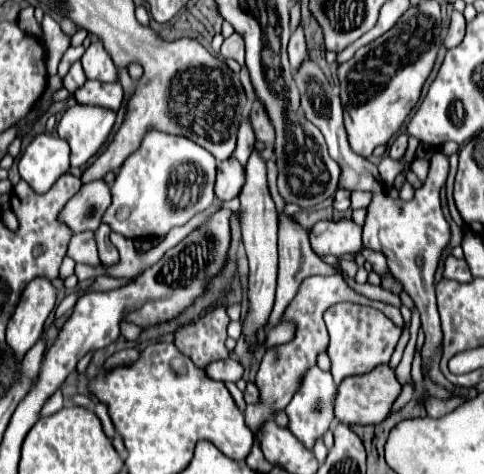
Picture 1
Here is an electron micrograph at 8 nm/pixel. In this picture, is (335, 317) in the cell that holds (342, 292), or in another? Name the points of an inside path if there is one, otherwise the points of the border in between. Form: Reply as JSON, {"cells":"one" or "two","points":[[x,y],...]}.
{"cells":"two","points":[[326,352],[327,344],[329,343],[329,333],[323,316],[327,308],[338,303],[352,302],[373,307],[386,315],[398,327],[405,327]]}

